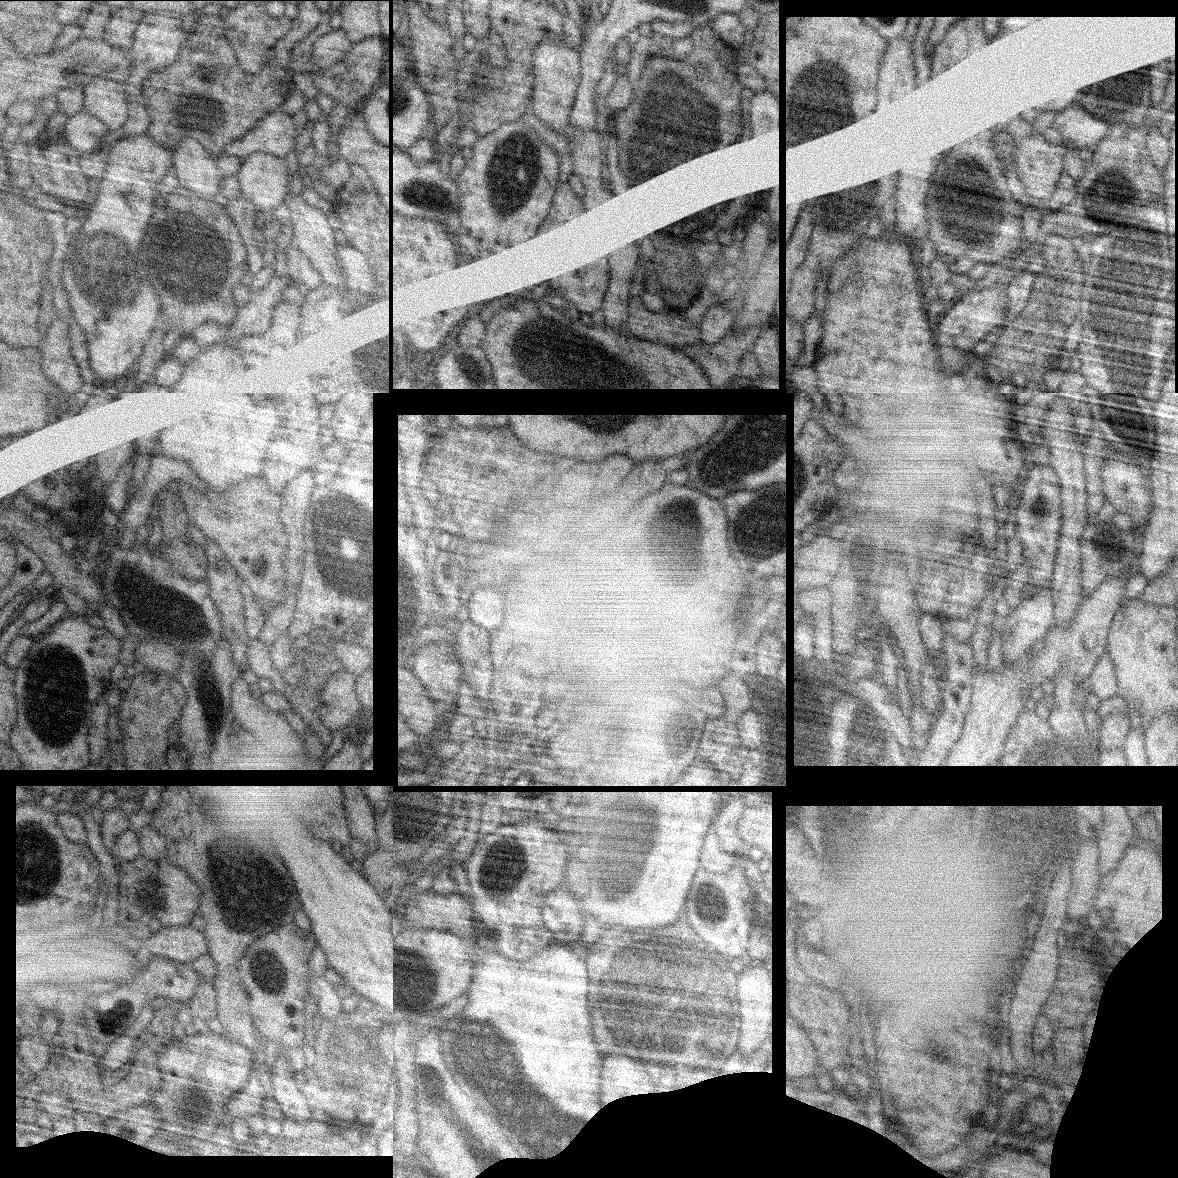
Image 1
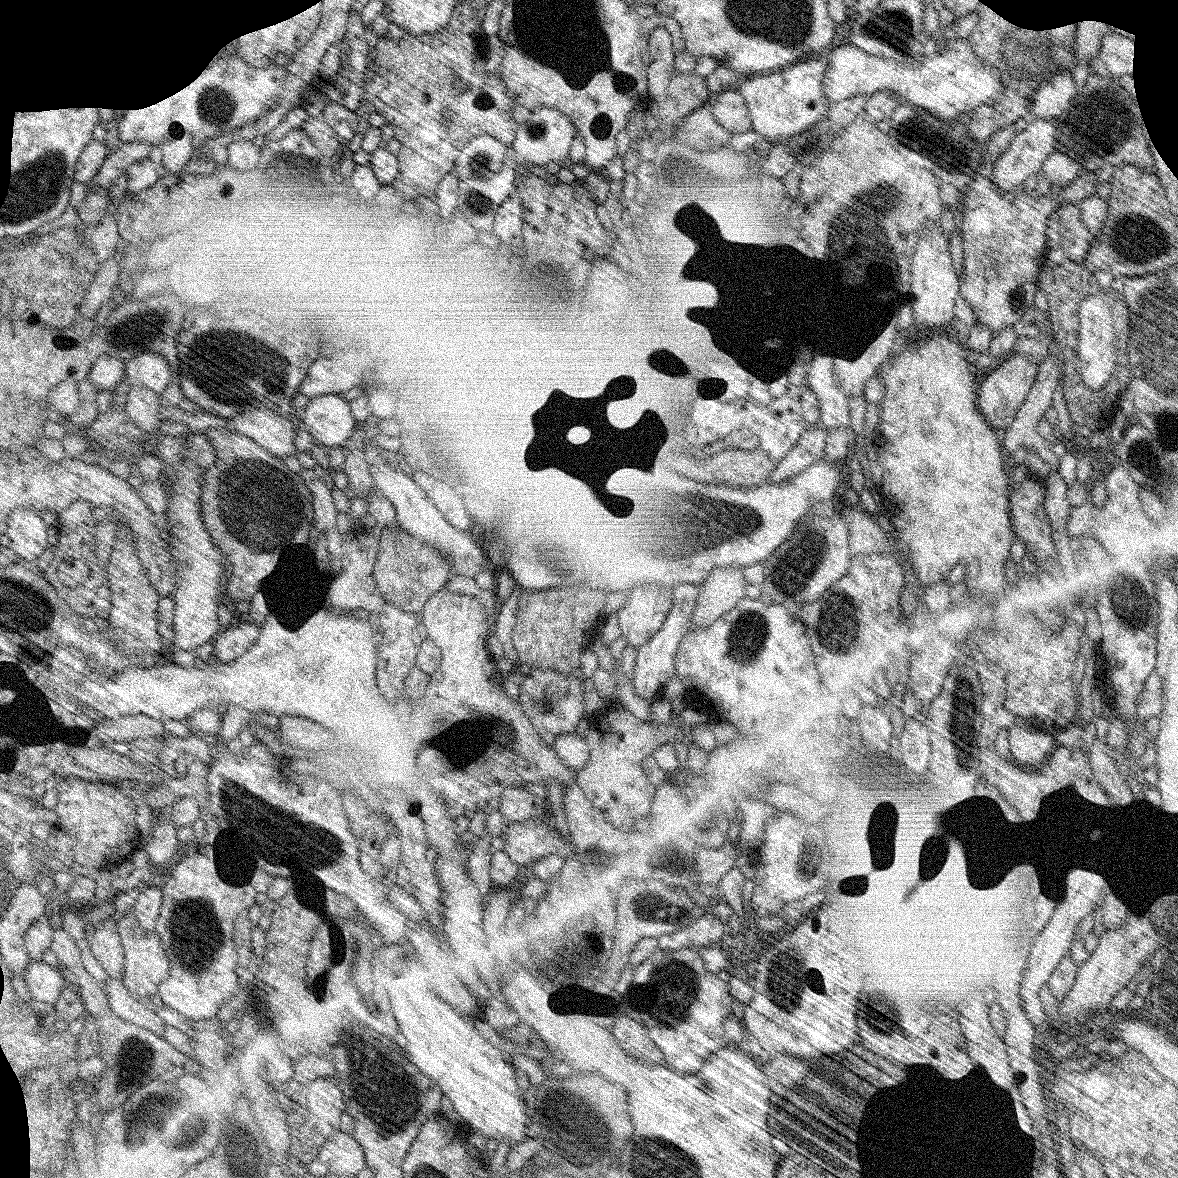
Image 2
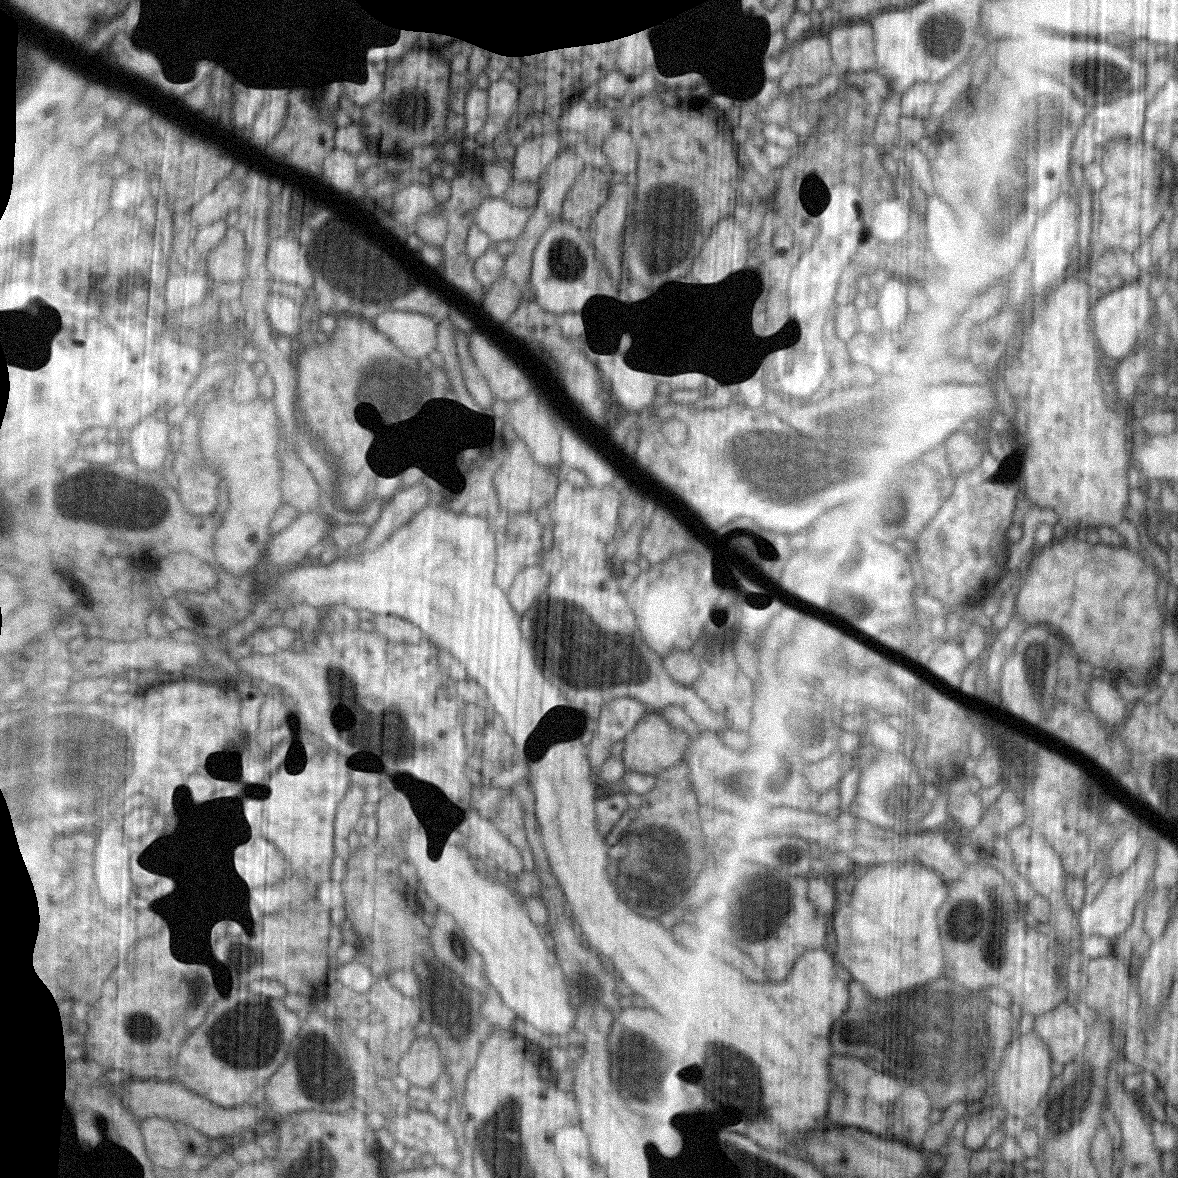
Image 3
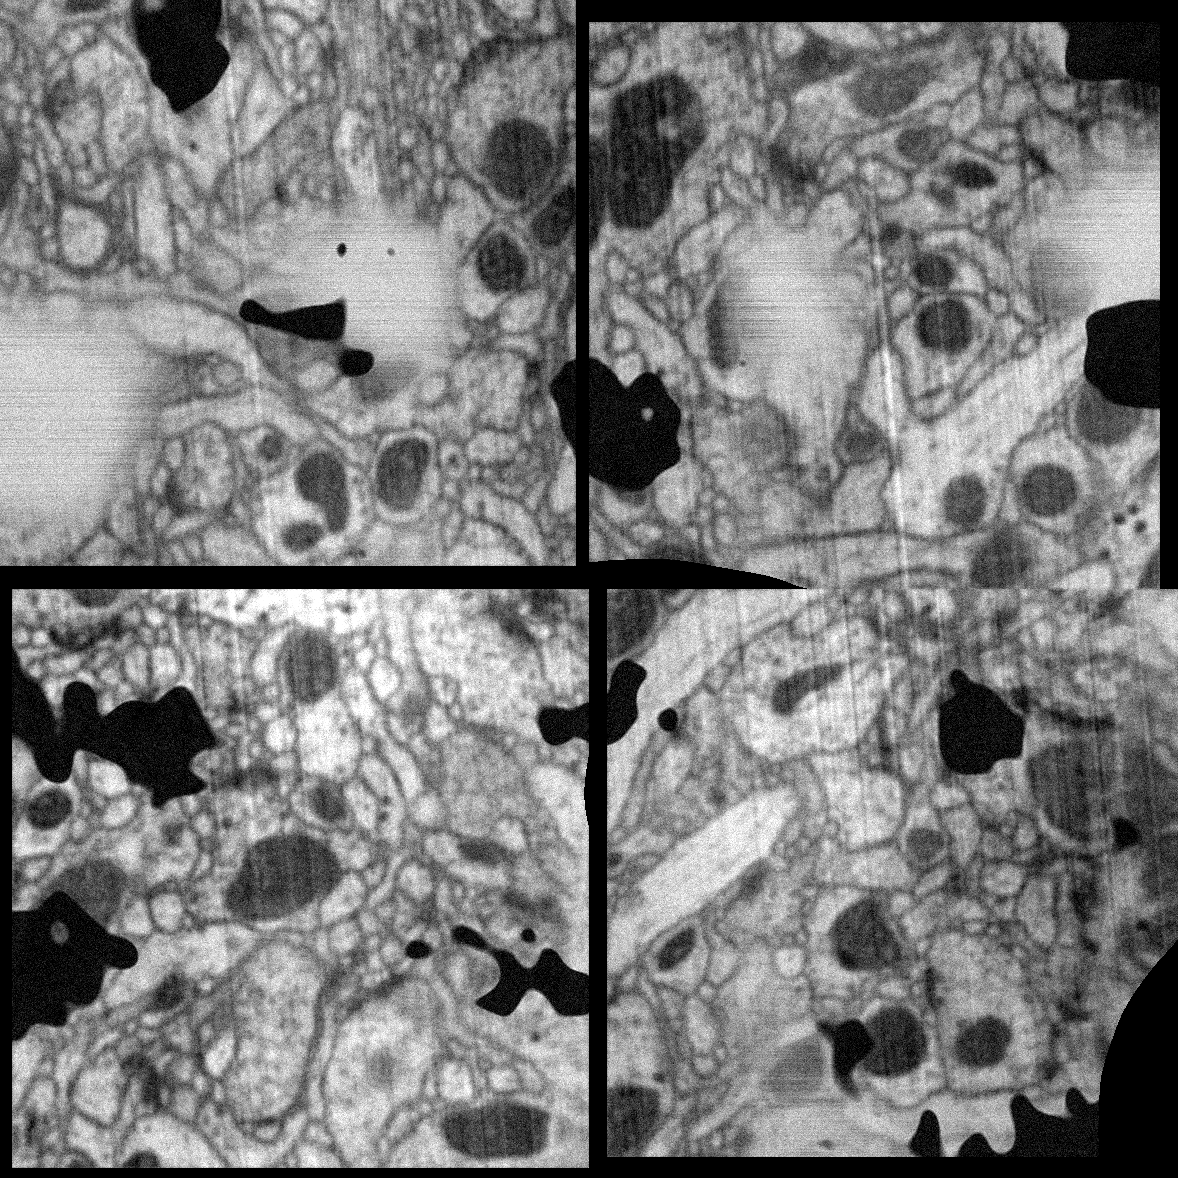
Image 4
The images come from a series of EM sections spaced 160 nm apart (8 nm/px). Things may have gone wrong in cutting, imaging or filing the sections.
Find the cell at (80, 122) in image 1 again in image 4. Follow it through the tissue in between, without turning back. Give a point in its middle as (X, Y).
(344, 937)

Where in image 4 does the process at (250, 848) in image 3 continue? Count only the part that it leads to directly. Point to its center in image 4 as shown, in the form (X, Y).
(882, 868)

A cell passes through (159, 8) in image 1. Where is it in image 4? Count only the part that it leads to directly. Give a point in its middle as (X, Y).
(381, 783)

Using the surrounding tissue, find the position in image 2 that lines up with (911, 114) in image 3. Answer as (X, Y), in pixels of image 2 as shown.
(785, 176)

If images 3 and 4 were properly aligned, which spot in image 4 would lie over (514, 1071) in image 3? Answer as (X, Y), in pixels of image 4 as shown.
(619, 1043)

